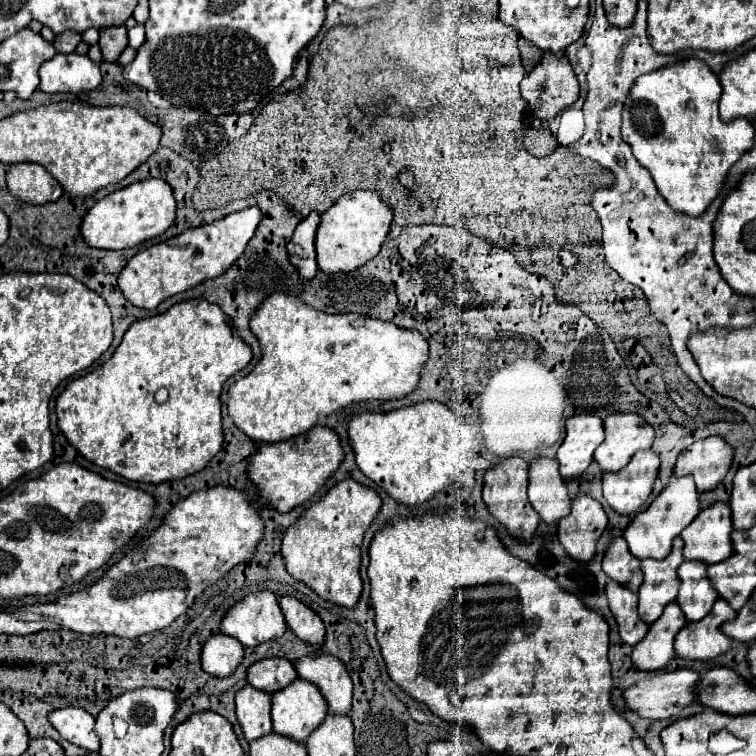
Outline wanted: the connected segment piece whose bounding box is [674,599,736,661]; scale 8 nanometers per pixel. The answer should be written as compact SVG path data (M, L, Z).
M718 599L704 619L688 623L684 629L680 629L674 641L676 655L682 659L706 661L726 653L732 641L720 631L720 625L724 621L732 621L732 617L736 617L736 613L730 609L730 605L724 599Z

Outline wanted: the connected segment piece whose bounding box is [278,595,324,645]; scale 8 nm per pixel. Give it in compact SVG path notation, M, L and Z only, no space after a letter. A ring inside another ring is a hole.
M280 595L278 603L288 627L302 641L312 643L312 645L320 645L324 641L324 623L310 607L306 607L292 595Z

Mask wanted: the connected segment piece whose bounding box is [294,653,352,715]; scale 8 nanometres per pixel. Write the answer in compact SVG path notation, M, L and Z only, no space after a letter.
M308 655L294 663L296 673L302 679L312 681L318 685L322 695L328 701L330 713L350 713L352 707L352 679L348 677L348 671L344 663L334 655Z

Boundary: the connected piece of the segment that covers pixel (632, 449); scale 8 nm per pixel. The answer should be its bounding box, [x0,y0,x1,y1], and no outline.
[594,413,654,471]

